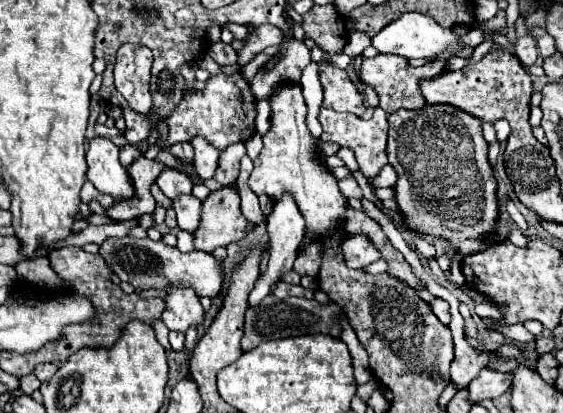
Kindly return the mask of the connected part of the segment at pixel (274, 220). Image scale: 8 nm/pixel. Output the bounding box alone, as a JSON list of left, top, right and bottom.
[249,196,305,306]

